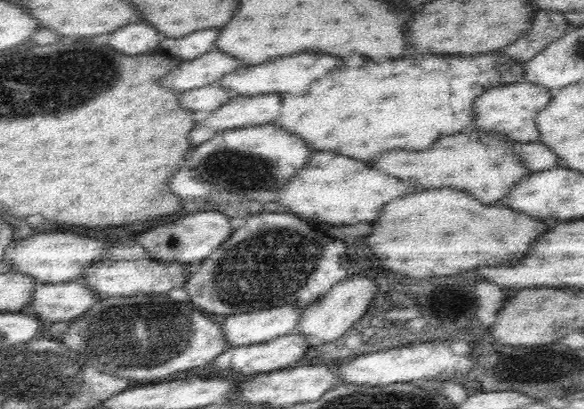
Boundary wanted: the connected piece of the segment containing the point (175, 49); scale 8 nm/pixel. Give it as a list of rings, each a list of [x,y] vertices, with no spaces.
[[[209,28],[209,30],[199,30],[189,36],[179,38],[164,37],[159,44],[158,52],[163,52],[181,61],[193,60],[197,56],[217,49],[217,38],[219,30]]]

